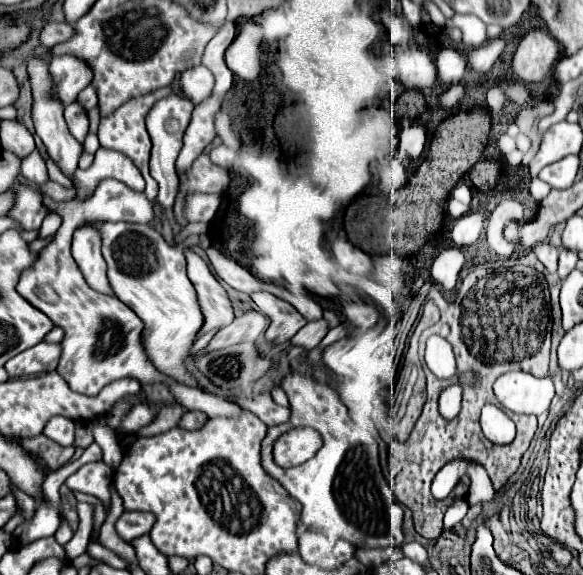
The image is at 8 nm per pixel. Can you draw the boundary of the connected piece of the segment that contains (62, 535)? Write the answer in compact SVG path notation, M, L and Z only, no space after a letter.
M63 518L61 524L59 524L59 528L57 528L57 532L55 532L55 540L63 546L63 544L67 544L71 540L71 536L73 536L73 530L69 526L69 520Z

